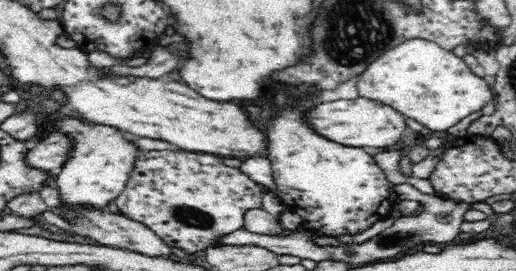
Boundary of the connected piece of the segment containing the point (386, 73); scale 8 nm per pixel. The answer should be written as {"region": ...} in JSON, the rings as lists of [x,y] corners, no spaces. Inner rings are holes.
{"region":[[[415,38],[393,47],[389,53],[373,61],[357,77],[358,94],[367,99],[391,105],[426,127],[426,132],[446,131],[459,121],[493,101],[489,84],[475,75],[463,58],[441,49],[437,42]]]}

